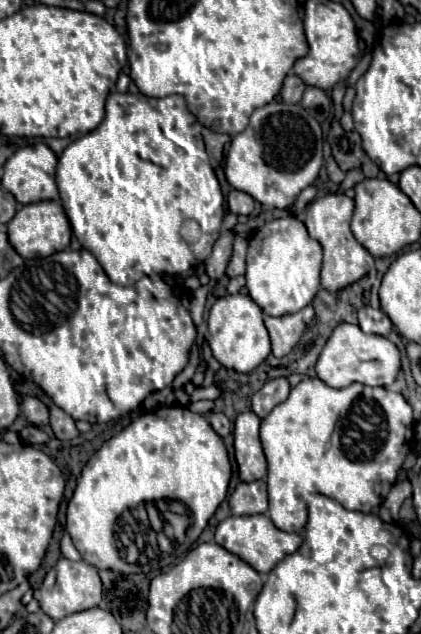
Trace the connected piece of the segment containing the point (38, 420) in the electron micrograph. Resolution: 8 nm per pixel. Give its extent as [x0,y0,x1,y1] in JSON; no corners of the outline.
[21,395,49,427]

